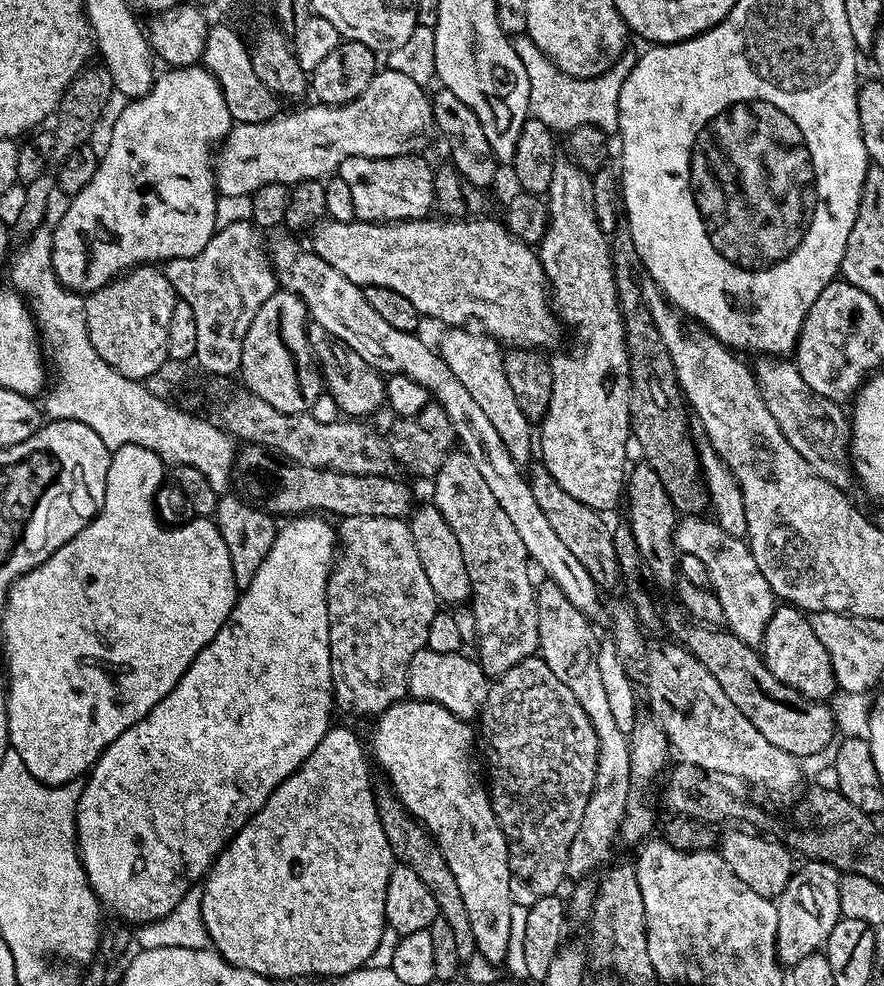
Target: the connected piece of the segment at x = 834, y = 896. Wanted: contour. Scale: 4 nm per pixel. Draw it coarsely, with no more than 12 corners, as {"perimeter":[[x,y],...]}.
{"perimeter":[[821,860],[775,901],[785,969],[821,951],[842,919],[842,873]]}

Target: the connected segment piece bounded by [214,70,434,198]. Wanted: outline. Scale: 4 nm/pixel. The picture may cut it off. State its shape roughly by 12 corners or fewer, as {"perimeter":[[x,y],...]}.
{"perimeter":[[391,70],[345,104],[233,123],[221,197],[423,153],[432,101]]}

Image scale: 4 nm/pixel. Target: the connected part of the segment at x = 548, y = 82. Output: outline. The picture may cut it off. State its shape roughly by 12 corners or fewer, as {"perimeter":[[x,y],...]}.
{"perimeter":[[528,35],[528,110],[558,134],[591,124],[619,131],[618,94],[636,65],[625,51],[609,72],[567,76]]}

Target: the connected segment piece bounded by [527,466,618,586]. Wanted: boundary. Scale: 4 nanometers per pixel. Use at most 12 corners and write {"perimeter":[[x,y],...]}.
{"perimeter":[[548,471],[527,477],[562,543],[597,585],[617,579],[612,528]]}

